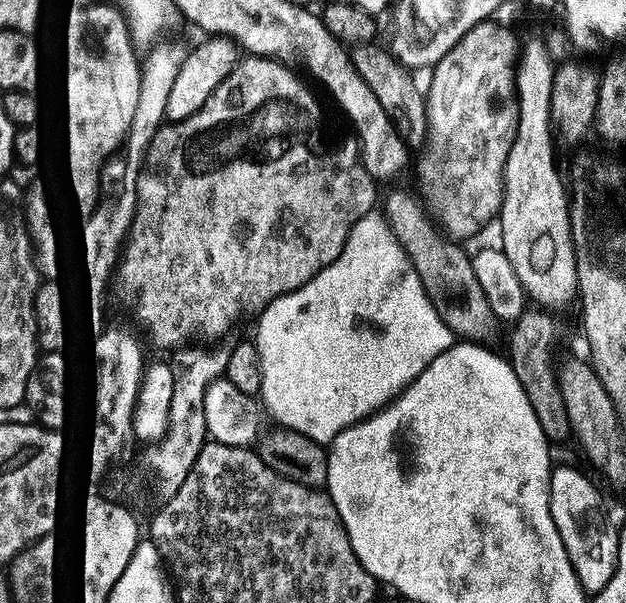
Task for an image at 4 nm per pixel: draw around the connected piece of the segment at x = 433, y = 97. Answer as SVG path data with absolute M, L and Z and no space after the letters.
M488 20L469 28L455 47L435 63L430 71L431 87L425 90L431 155L427 158L427 170L421 171L419 178L431 185L440 221L443 220L447 224L446 231L459 240L477 233L503 207L503 169L517 136L519 97L515 94L515 68L521 44L509 27L495 21L499 20Z

